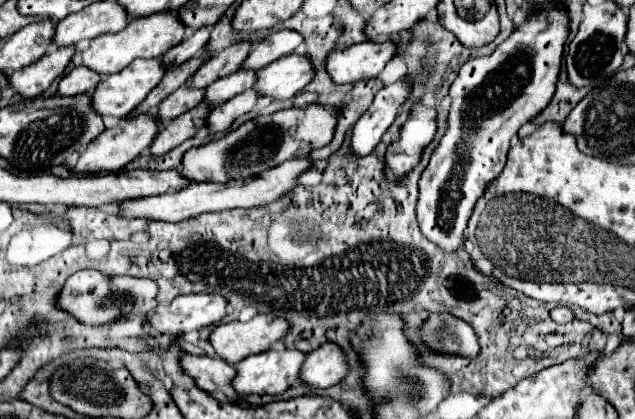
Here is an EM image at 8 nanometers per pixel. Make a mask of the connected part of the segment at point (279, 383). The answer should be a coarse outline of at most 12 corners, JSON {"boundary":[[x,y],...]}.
{"boundary":[[266,350],[236,364],[240,396],[282,394],[298,380],[300,350]]}

